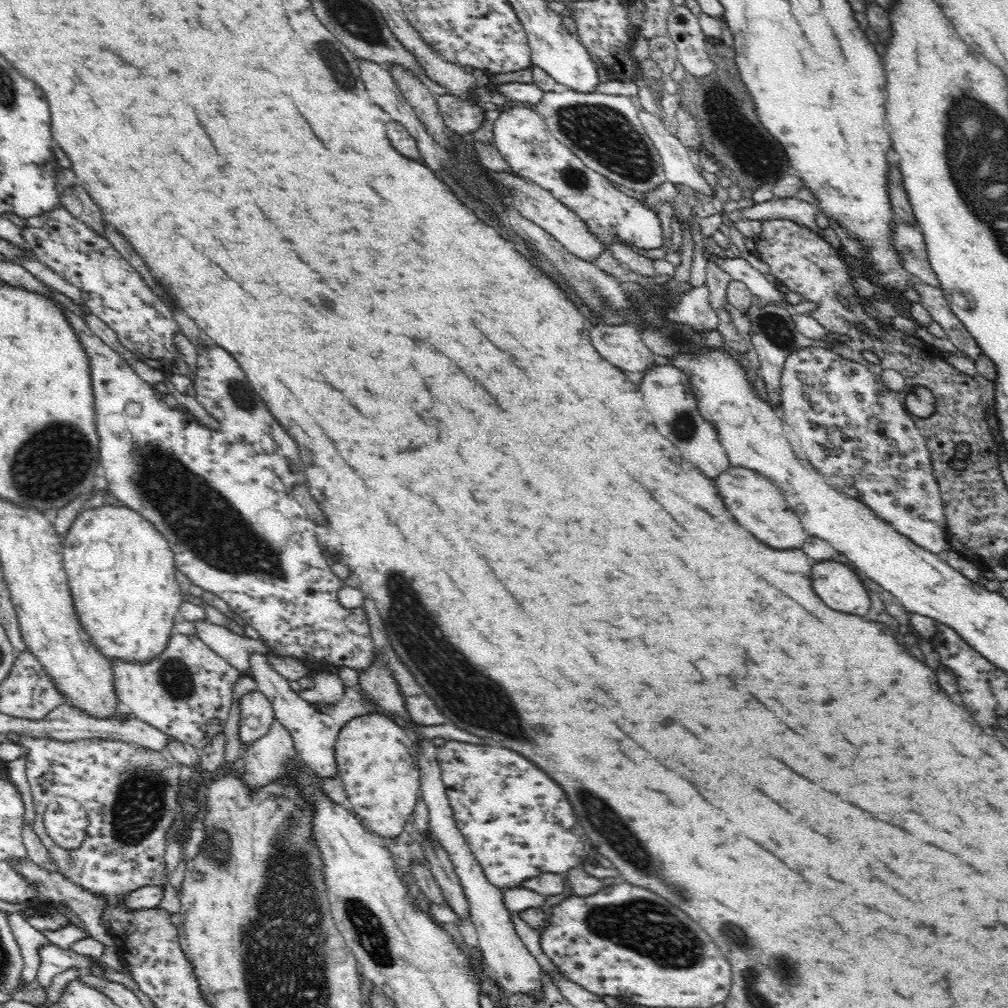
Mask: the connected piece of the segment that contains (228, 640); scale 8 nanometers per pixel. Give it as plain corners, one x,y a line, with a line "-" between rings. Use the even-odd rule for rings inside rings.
206,619
193,623
197,637
240,672
249,670
251,656
254,653
266,656
272,653
263,640
238,635
225,627
209,623

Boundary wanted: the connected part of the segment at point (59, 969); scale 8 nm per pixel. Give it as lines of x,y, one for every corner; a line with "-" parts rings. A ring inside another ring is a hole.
56,945
42,946
39,951
40,966
38,972
41,975
43,989
46,990
52,985
52,980
70,968
90,968
90,959
76,953
67,951

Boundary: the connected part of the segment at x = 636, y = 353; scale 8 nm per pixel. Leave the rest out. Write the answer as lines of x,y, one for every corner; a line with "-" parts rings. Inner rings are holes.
595,324
590,340
610,364
628,372
646,372
654,365
654,354
644,344
638,328
632,324

